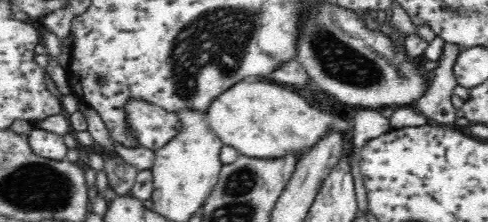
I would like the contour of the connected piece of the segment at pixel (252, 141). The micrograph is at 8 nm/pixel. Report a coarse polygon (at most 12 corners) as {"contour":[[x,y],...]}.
{"contour":[[248,78],[211,101],[239,155],[301,157],[345,120]]}

